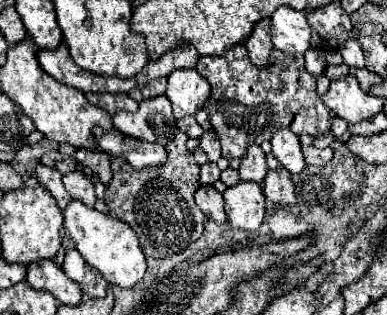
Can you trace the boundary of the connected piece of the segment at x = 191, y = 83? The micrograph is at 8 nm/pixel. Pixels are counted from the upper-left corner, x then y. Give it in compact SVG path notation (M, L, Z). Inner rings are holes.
M196 68L176 70L168 76L166 98L172 102L174 118L194 114L196 110L202 108L208 96L210 96L210 84L204 76L198 74Z

